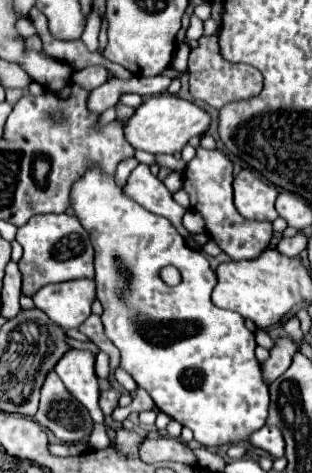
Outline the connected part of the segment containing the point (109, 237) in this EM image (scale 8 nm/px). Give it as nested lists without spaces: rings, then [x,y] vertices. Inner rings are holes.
[[[92,168],[88,170],[72,188],[72,208],[80,220],[80,224],[88,230],[90,234],[90,240],[94,244],[94,250],[96,250],[96,288],[98,288],[98,300],[102,302],[104,306],[104,314],[102,314],[102,324],[106,328],[106,336],[112,340],[112,344],[120,350],[122,354],[122,362],[120,362],[120,368],[124,368],[134,380],[138,386],[142,386],[144,390],[148,390],[148,394],[152,396],[154,404],[164,412],[168,414],[170,418],[174,418],[176,422],[180,422],[182,426],[190,428],[194,432],[194,438],[206,446],[206,448],[216,448],[216,446],[222,446],[222,444],[236,444],[236,442],[246,442],[250,438],[252,432],[260,430],[264,424],[266,424],[266,416],[268,416],[268,404],[270,404],[270,394],[268,394],[268,386],[264,384],[262,380],[262,372],[260,372],[260,362],[256,360],[254,356],[254,350],[256,350],[256,342],[254,342],[254,334],[244,326],[244,318],[238,316],[238,312],[232,312],[232,310],[220,310],[212,304],[210,300],[210,294],[214,290],[214,284],[216,284],[216,274],[212,272],[206,256],[194,248],[188,248],[184,238],[180,236],[180,232],[170,224],[170,220],[158,216],[158,214],[152,214],[148,212],[146,208],[142,208],[138,202],[134,202],[132,198],[124,196],[122,188],[114,182],[114,176],[106,176],[100,168]],[[164,266],[176,266],[180,272],[182,272],[182,282],[178,286],[166,286],[160,278],[160,268]]]

